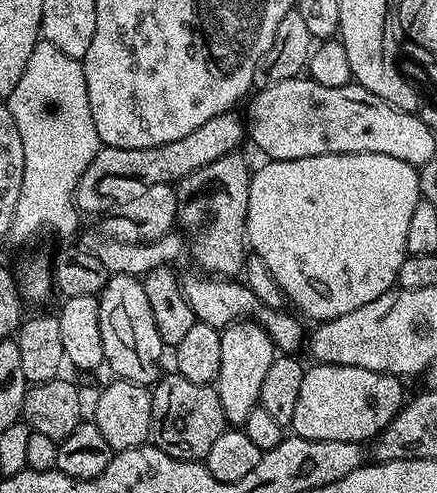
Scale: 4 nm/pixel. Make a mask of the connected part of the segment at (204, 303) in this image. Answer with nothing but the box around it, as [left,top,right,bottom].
[180,271,307,355]

